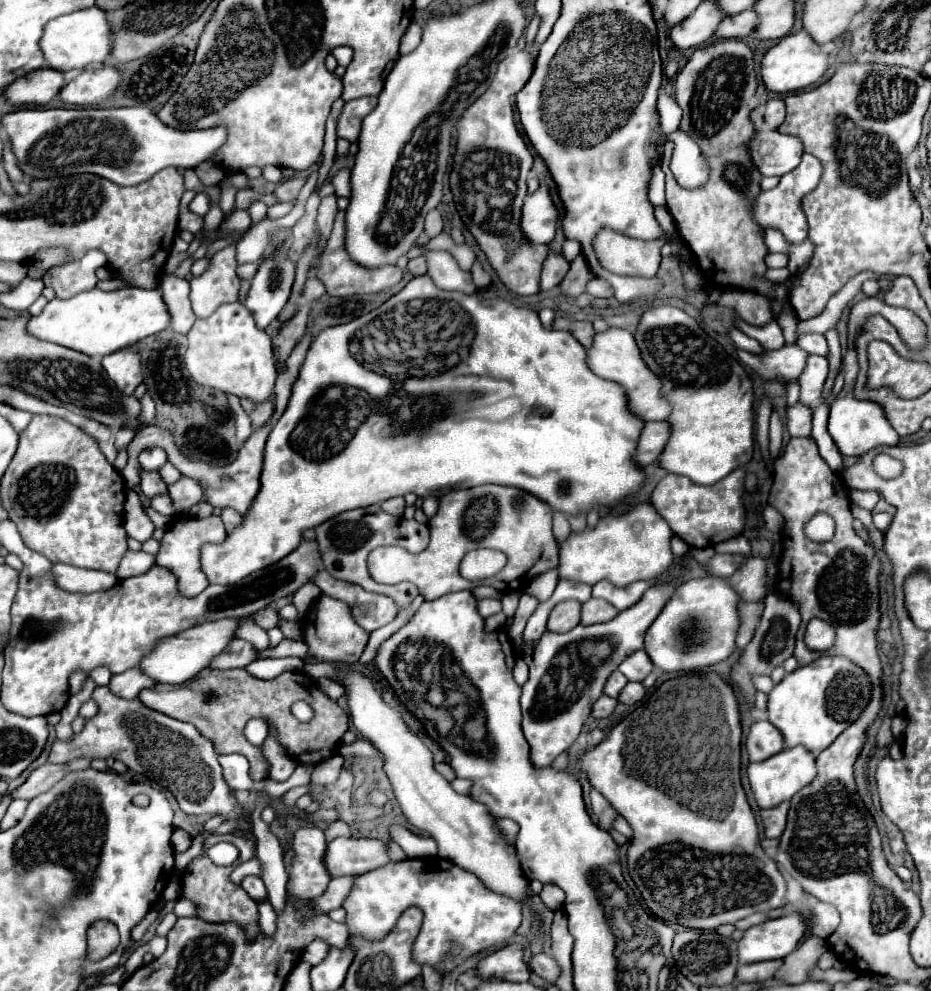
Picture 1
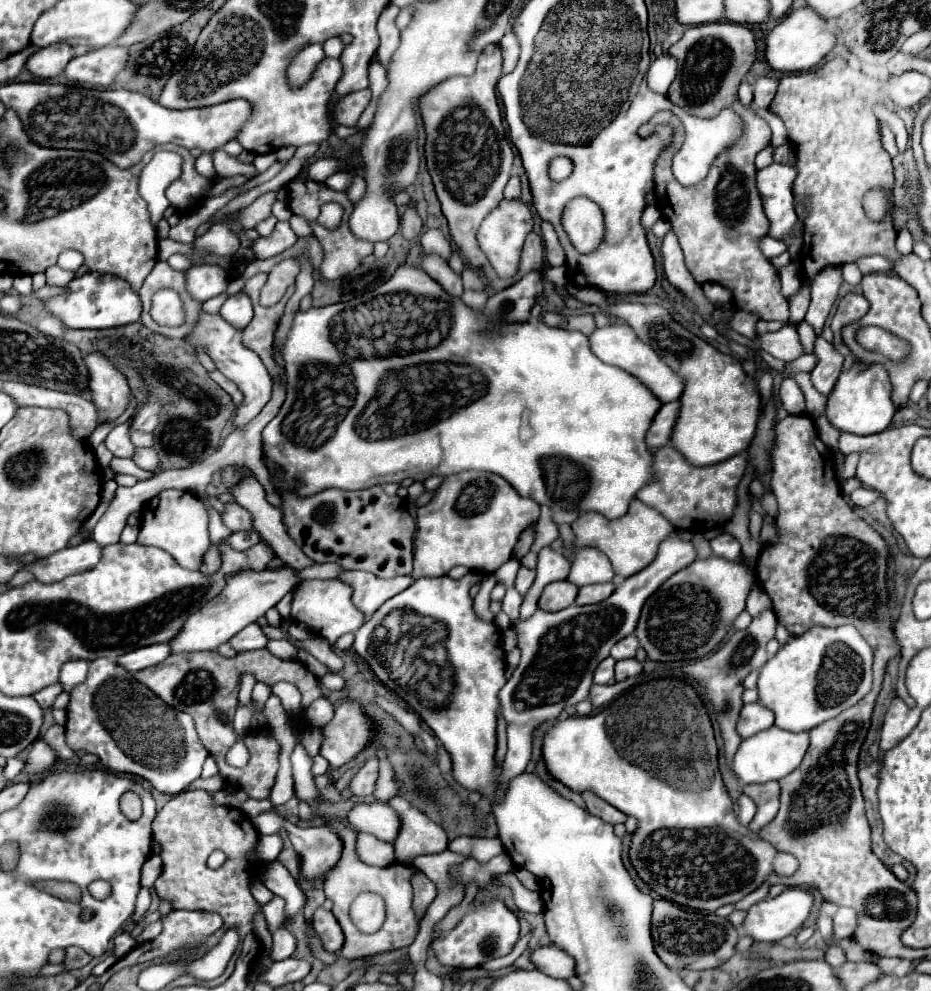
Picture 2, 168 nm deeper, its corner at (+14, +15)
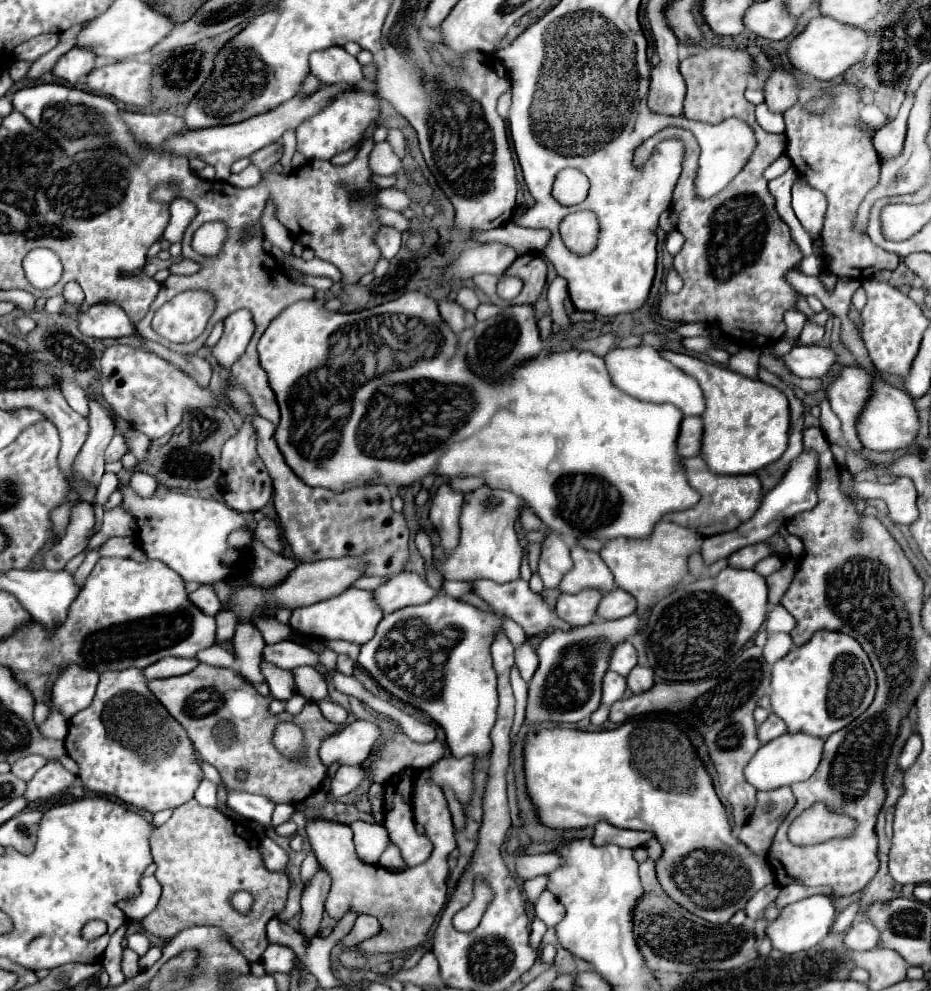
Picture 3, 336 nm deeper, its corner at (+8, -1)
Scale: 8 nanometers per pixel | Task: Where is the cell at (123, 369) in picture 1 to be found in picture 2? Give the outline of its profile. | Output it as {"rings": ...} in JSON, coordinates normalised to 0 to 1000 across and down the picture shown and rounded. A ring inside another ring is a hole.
{"rings":[[[106,355],[89,361],[96,373],[96,396],[106,416],[106,426],[124,426],[139,410],[134,379]]]}

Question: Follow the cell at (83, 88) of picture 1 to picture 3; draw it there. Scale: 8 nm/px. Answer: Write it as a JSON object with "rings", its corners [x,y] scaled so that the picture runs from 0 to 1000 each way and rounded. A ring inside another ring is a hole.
{"rings":[[[132,61],[96,73],[91,85],[100,95],[119,97],[141,107],[156,107],[162,101],[160,79],[162,79],[162,65],[147,61]]]}

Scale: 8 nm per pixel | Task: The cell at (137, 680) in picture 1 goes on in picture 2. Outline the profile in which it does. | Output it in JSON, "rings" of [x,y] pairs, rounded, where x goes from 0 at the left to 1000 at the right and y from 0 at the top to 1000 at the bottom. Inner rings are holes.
{"rings":[[[164,650],[164,652],[156,652],[156,654],[147,654],[143,658],[136,658],[134,662],[128,662],[126,670],[130,670],[136,678],[145,680],[154,674],[173,670],[182,660],[184,660],[182,650]]]}

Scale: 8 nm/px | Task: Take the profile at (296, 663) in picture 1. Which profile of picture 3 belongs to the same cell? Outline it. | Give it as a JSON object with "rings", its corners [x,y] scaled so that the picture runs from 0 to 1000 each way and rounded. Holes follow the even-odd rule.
{"rings":[[[229,650],[224,654],[220,654],[213,658],[212,665],[216,669],[221,669],[228,672],[249,674],[253,670],[252,663],[247,658],[233,650]]]}

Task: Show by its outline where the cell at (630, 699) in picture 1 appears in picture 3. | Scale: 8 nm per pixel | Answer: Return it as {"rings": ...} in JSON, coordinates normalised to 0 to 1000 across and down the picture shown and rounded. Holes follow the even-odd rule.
{"rings":[[[682,672],[678,676],[678,680],[673,682],[673,694],[680,698],[680,700],[686,700],[686,698],[693,698],[701,692],[701,676],[699,674],[689,674],[689,672]]]}

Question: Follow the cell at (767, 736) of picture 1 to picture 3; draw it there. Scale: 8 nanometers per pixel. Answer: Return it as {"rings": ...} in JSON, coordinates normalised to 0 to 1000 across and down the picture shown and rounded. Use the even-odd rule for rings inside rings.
{"rings":[[[826,720],[826,725],[815,733],[813,745],[817,751],[824,751],[824,749],[832,747],[835,743],[841,743],[843,739],[845,739],[845,733],[841,731],[841,727],[837,727],[832,720]]]}

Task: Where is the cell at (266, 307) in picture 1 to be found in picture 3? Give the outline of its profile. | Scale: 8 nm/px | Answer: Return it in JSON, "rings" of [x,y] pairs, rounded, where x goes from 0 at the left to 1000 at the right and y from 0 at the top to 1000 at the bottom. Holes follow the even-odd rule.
{"rings":[[[255,313],[242,321],[242,333],[233,349],[229,351],[229,359],[240,371],[248,371],[248,367],[263,355],[270,339],[274,335],[272,319],[265,313]]]}

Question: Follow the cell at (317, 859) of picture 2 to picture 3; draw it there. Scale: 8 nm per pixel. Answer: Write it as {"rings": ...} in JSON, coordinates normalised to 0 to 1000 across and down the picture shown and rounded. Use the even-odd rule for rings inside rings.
{"rings":[[[343,876],[338,884],[325,894],[323,900],[323,940],[328,945],[338,945],[349,920],[349,906],[356,896],[356,884]]]}

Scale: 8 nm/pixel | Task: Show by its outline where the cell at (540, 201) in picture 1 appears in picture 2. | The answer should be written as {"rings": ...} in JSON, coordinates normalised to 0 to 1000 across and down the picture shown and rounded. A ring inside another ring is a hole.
{"rings":[[[540,202],[517,226],[515,234],[512,234],[512,244],[517,248],[517,252],[521,254],[521,258],[525,260],[527,268],[532,270],[534,279],[538,281],[549,281],[555,274],[557,268],[557,258],[560,258],[560,248],[564,238],[570,234],[573,230],[573,216],[570,212],[560,206],[557,202]]]}

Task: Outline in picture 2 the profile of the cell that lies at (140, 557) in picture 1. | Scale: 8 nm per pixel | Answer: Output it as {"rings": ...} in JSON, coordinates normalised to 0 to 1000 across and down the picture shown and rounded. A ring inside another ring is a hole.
{"rings":[[[91,545],[85,551],[57,557],[57,561],[40,563],[40,567],[27,569],[25,575],[31,575],[44,589],[59,589],[70,581],[100,573],[106,567],[106,561],[108,561],[108,551],[104,547]]]}

